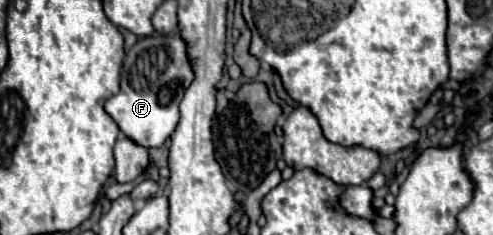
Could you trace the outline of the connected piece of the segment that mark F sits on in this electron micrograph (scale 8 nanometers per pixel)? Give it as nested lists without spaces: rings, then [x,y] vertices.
[[[153,32],[125,56],[121,68],[121,90],[105,102],[107,114],[117,122],[121,132],[145,148],[163,146],[179,124],[179,102],[193,82],[195,74],[187,56],[187,42],[175,34]]]

